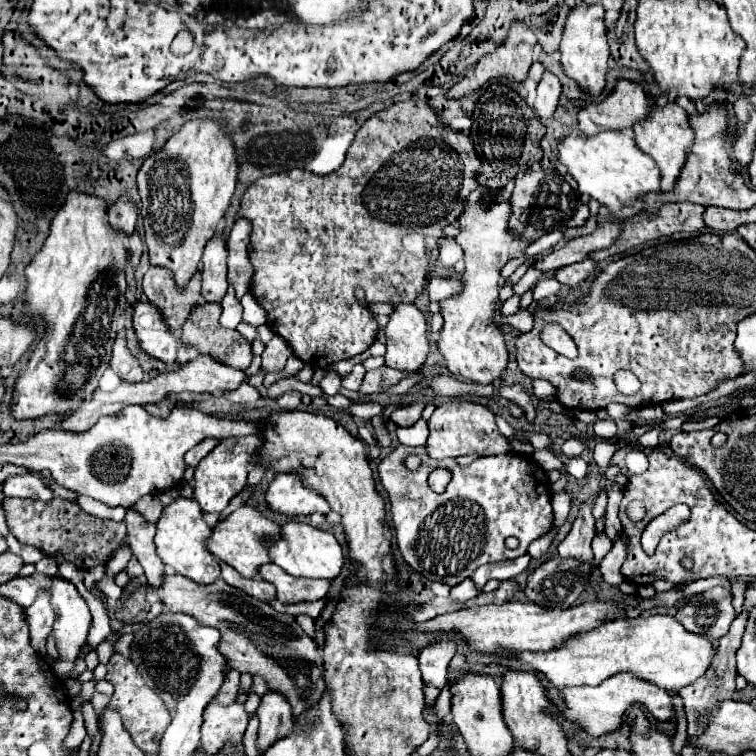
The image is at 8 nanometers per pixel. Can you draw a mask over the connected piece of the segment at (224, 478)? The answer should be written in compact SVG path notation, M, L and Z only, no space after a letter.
M227 438L221 440L195 468L195 500L203 512L221 512L233 496L237 496L247 482L247 466L253 462L255 450L261 448L261 438Z

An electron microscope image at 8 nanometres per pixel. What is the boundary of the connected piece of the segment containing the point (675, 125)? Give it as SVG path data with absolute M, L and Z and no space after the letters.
M667 102L665 108L653 106L649 112L649 118L645 122L637 122L637 128L633 128L633 132L635 132L637 146L645 154L649 154L657 162L657 166L661 168L661 174L663 174L661 192L671 192L675 188L675 182L681 174L681 168L687 160L689 148L693 146L693 138L695 138L691 126L689 126L687 112L675 102Z

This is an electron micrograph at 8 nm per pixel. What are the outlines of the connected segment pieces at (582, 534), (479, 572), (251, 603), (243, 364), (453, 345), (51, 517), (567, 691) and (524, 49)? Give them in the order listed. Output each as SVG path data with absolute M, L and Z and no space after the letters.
M593 500L581 506L571 532L559 544L559 556L579 560L583 564L589 564L591 570L595 570L597 564L595 564L593 552L591 552L591 540L595 536L595 518L591 516L591 506L593 506Z
M525 554L525 556L515 558L515 560L505 560L505 562L497 562L497 564L485 564L481 568L477 568L471 578L475 580L475 584L479 588L483 588L483 584L489 582L489 580L499 580L499 582L511 580L511 578L515 578L521 572L527 570L529 560L531 560L531 556Z
M165 576L163 586L157 590L151 590L151 592L155 592L161 598L161 602L165 604L165 608L169 612L185 612L185 614L197 618L201 624L217 626L221 630L221 652L227 656L227 664L241 674L247 672L251 676L255 676L255 674L261 676L267 682L267 690L273 690L277 694L283 694L285 698L289 698L287 702L293 708L293 718L305 714L305 710L309 710L311 706L317 706L317 702L321 700L323 690L325 690L321 652L319 652L317 644L301 630L301 626L295 622L293 616L275 612L271 608L271 604L261 602L261 600L229 586L221 578L213 584L203 586L185 576Z
M205 302L203 306L195 306L191 314L187 316L181 332L181 342L195 346L199 354L209 354L211 358L217 358L217 362L227 364L237 370L245 370L251 364L251 342L247 342L237 330L227 330L219 326L219 316L221 316L221 306L215 302Z
M499 192L491 202L485 202L481 198L475 204L467 204L465 214L461 214L457 222L461 232L455 238L465 252L465 272L453 272L453 276L463 278L465 288L461 294L441 302L441 314L445 318L445 324L441 328L441 340L437 342L437 346L445 356L447 368L453 376L483 386L501 380L507 368L505 338L491 320L493 312L501 308L501 302L497 300L501 278L499 270L515 256L521 256L523 250L531 244L525 240L517 240L517 236L511 236L507 230L507 220L509 194L505 192Z
M5 498L3 510L7 518L7 526L11 534L21 544L31 544L39 548L47 556L61 556L55 558L57 564L71 562L79 570L89 570L95 566L105 566L113 554L125 546L125 524L101 520L83 512L75 502L53 498L49 502L29 500L29 498Z
M615 674L613 678L607 678L601 686L581 686L581 688L561 688L561 696L565 700L565 706L573 710L575 724L583 728L589 736L603 736L609 732L619 730L623 714L629 710L629 706L643 706L655 720L669 720L673 718L673 704L667 690L661 690L659 686L653 686L649 682L641 682L639 678L633 678L631 674Z
M519 22L513 24L511 30L509 30L509 38L493 54L481 58L481 62L475 66L475 70L469 70L465 74L465 78L447 92L447 98L457 100L457 98L463 98L463 96L469 96L469 94L477 92L479 88L483 88L493 78L507 78L507 80L513 80L513 82L523 82L527 78L531 64L533 64L533 46L535 46L535 34L527 26L521 26Z

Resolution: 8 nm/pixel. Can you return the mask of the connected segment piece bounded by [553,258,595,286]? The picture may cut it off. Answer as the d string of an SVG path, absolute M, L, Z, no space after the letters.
M591 258L583 260L583 262L577 262L577 264L569 264L561 270L557 270L553 276L561 282L561 284L567 284L567 286L579 286L585 278L589 278L595 270L595 262Z

